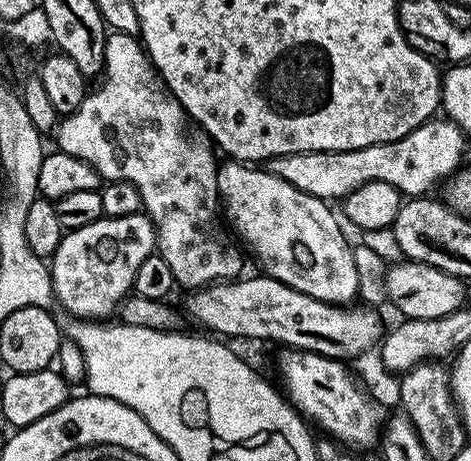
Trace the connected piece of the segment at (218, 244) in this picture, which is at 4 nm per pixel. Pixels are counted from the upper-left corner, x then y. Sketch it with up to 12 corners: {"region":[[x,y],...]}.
{"region":[[105,39],[59,152],[129,181],[177,286],[239,278],[217,154],[143,44]]}

